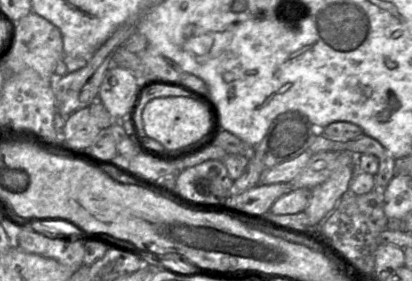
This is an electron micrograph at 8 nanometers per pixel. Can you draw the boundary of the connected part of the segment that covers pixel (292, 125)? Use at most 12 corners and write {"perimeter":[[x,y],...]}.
{"perimeter":[[300,112],[272,122],[254,147],[265,169],[309,149],[322,129]]}

